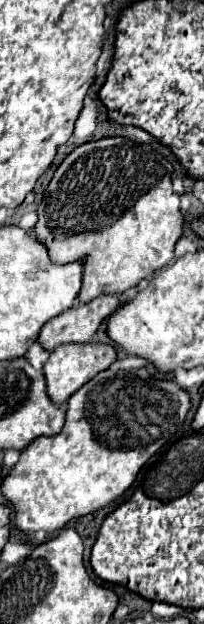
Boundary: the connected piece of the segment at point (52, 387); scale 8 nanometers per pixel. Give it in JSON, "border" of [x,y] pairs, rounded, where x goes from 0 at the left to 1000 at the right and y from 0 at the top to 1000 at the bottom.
{"border":[[[431,548],[431,551],[304,551],[255,561],[235,580],[216,583],[216,603],[235,615],[235,631],[275,647],[314,647],[382,622],[451,609],[480,596],[520,593],[569,577],[569,561],[539,551]]]}

